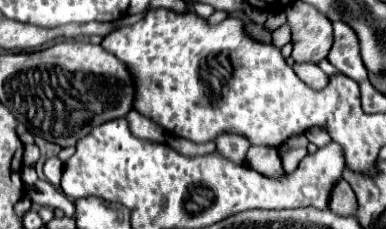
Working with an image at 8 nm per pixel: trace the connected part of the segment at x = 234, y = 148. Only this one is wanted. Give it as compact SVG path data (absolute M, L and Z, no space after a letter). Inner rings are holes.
M224 132L224 134L220 134L214 142L216 142L216 148L218 148L226 158L230 158L232 162L236 162L236 164L240 164L240 166L246 166L244 154L246 154L246 150L248 150L248 140L246 140L244 136Z

